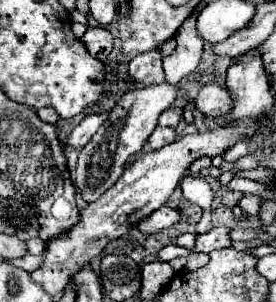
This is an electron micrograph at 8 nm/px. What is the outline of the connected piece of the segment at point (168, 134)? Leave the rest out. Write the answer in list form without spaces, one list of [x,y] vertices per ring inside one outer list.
[[[155,127],[155,131],[151,133],[151,137],[149,137],[149,145],[153,147],[153,149],[159,149],[159,147],[165,147],[167,143],[173,143],[177,139],[177,133],[175,133],[175,129],[171,129],[171,127]]]

